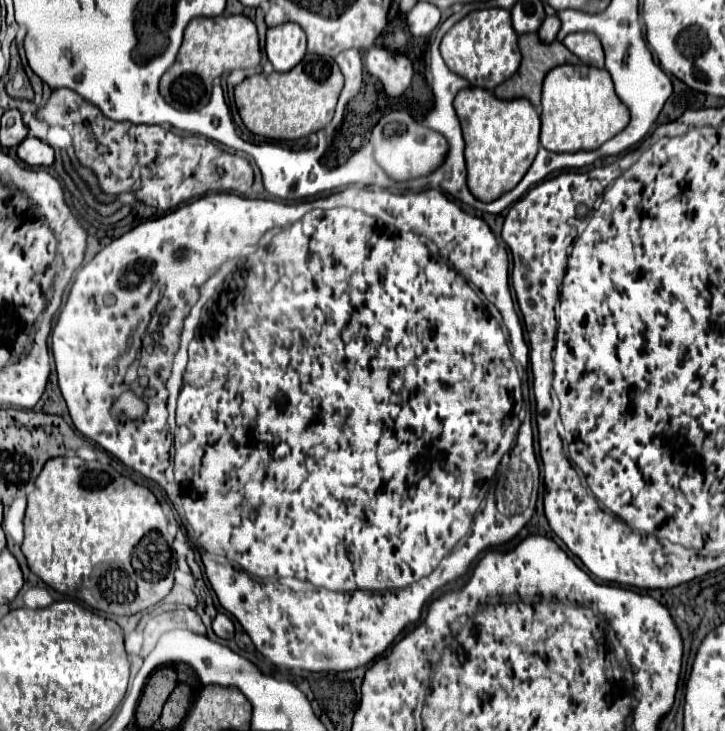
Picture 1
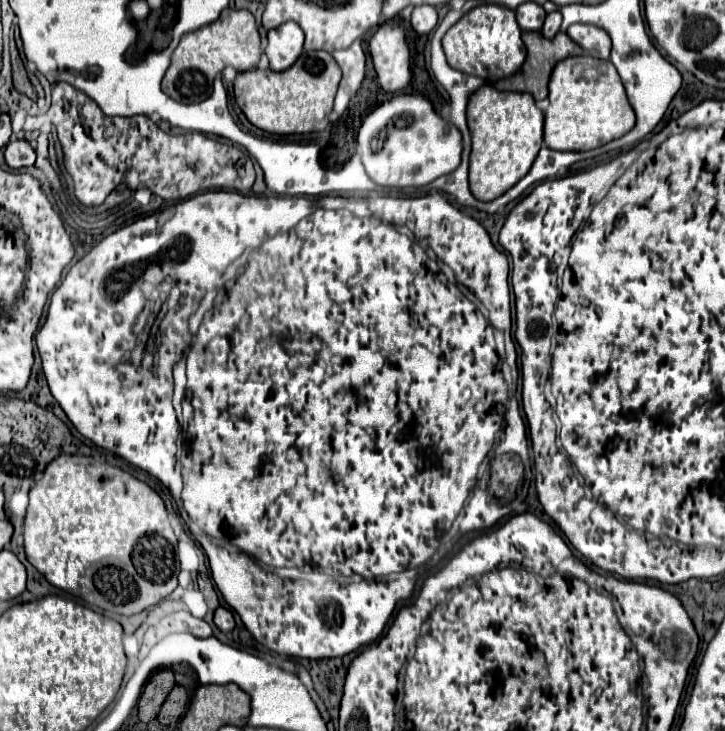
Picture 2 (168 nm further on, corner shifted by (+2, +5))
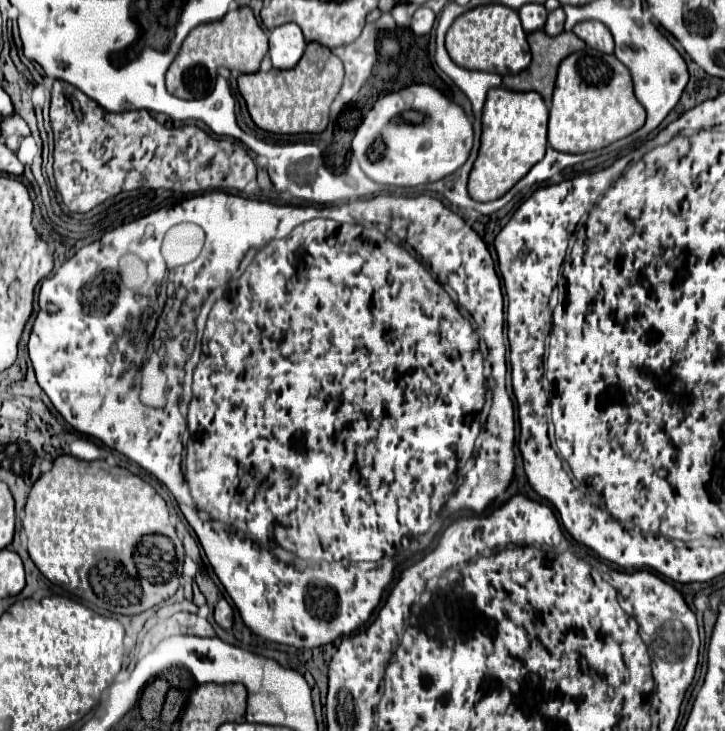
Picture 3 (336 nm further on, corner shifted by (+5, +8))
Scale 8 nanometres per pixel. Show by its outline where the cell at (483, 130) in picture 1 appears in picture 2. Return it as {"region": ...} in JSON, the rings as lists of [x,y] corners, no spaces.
{"region":[[[491,84],[477,88],[467,102],[467,126],[471,132],[471,156],[469,156],[469,184],[475,198],[489,202],[507,192],[533,164],[539,148],[543,146],[543,112],[535,106],[531,94],[525,92],[499,92]]]}

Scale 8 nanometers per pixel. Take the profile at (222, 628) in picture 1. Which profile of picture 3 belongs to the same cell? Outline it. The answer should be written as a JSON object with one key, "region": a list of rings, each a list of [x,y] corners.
{"region":[[[220,599],[214,607],[214,621],[222,627],[222,629],[230,629],[232,627],[232,607],[226,599]]]}

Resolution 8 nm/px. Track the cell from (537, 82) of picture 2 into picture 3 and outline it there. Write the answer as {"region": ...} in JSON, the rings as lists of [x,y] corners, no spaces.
{"region":[[[534,31],[528,35],[530,49],[534,53],[532,63],[526,71],[518,75],[510,75],[508,89],[514,91],[538,91],[546,103],[552,101],[554,81],[558,73],[558,65],[570,53],[580,51],[586,43],[574,33],[560,33],[558,37],[550,37],[544,31]]]}

